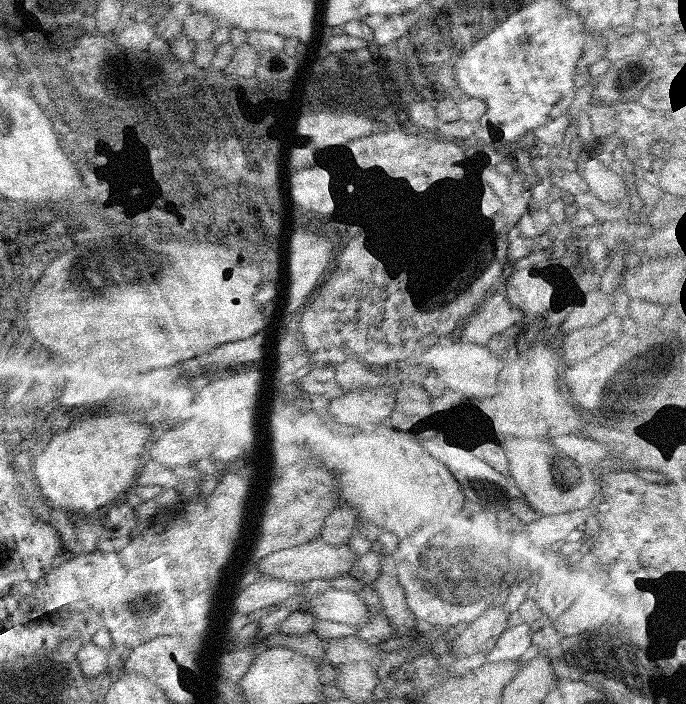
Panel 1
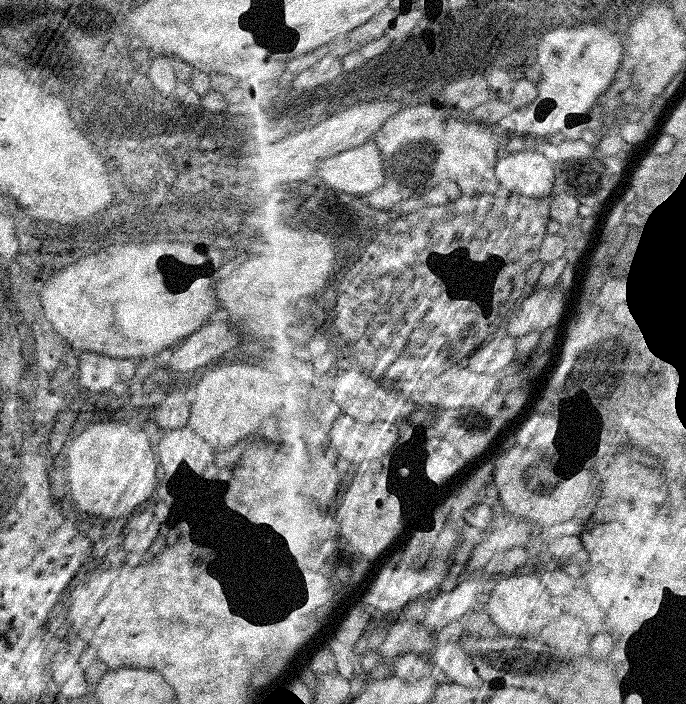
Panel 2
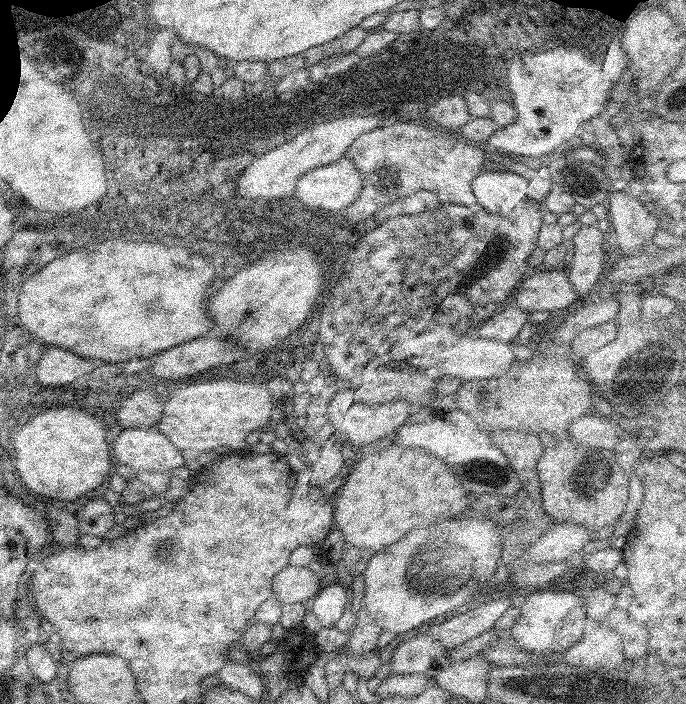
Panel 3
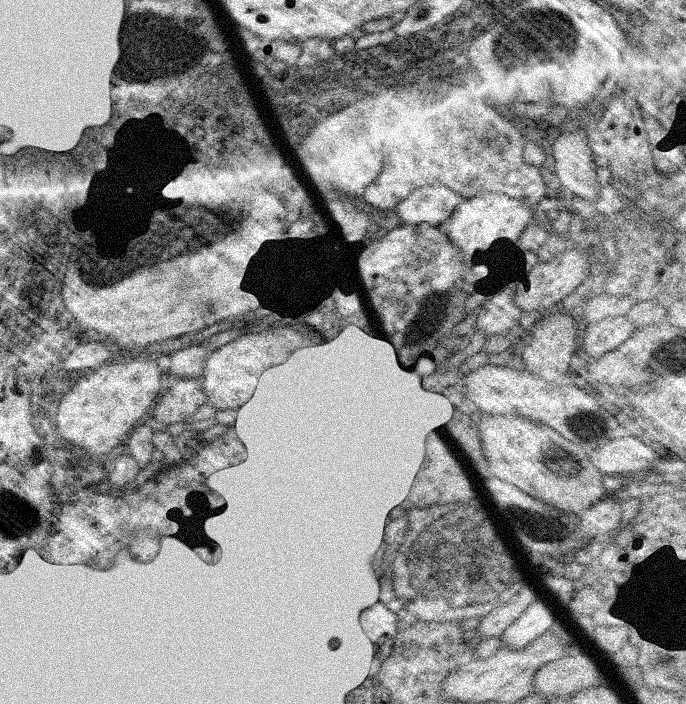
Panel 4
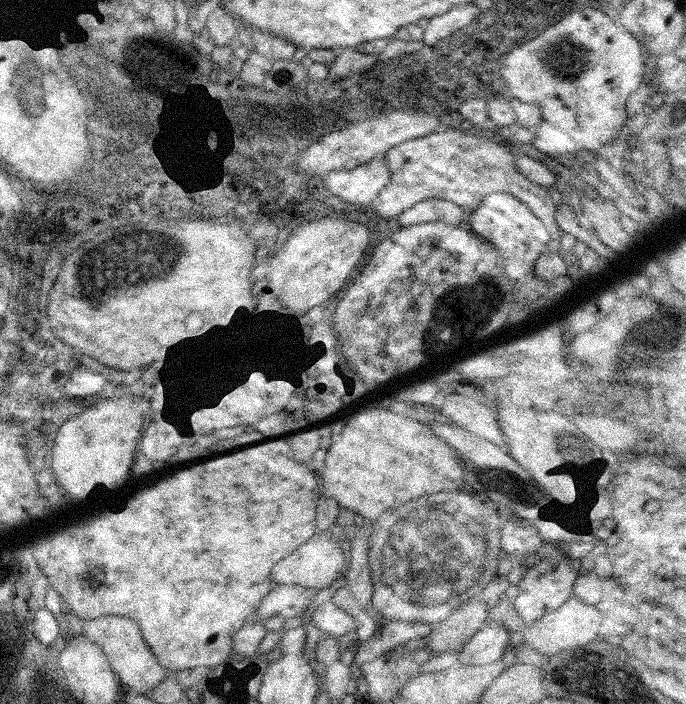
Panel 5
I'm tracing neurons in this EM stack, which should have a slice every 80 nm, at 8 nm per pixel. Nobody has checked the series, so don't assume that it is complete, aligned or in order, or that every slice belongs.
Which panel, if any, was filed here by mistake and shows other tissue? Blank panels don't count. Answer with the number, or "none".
none

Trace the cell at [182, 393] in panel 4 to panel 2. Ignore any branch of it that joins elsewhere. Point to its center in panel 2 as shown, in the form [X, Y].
[181, 453]

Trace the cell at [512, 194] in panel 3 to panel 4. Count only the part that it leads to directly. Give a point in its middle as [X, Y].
[487, 226]

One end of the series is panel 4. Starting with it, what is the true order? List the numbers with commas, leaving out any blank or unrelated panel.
4, 5, 1, 3, 2

